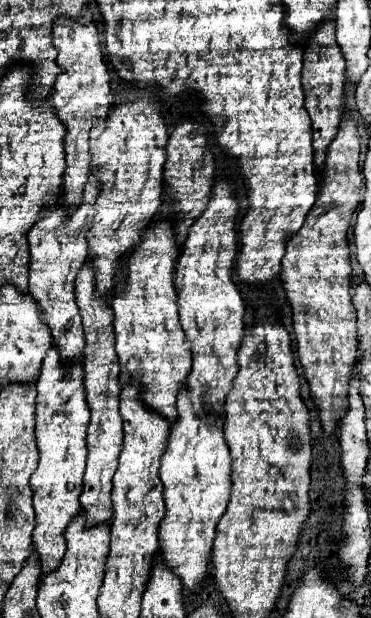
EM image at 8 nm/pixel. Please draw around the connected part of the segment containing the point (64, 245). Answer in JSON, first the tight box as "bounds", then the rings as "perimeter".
{"bounds":[29,176,99,364],"perimeter":[[[89,176],[85,186],[83,202],[77,208],[65,208],[55,204],[53,208],[43,210],[43,220],[39,220],[29,232],[29,294],[41,308],[41,320],[47,324],[53,346],[59,348],[59,358],[69,360],[73,364],[83,356],[83,328],[79,308],[75,304],[75,278],[87,260],[87,232],[93,222],[93,206],[99,196],[99,186],[95,176]]]}

